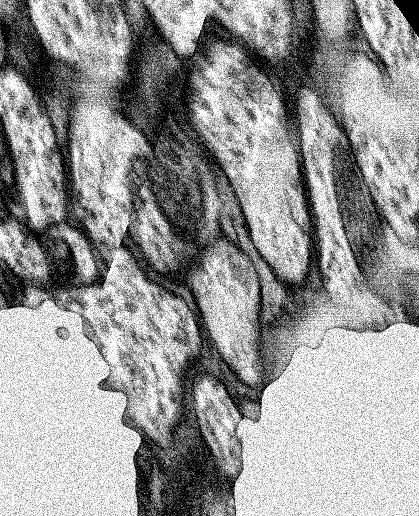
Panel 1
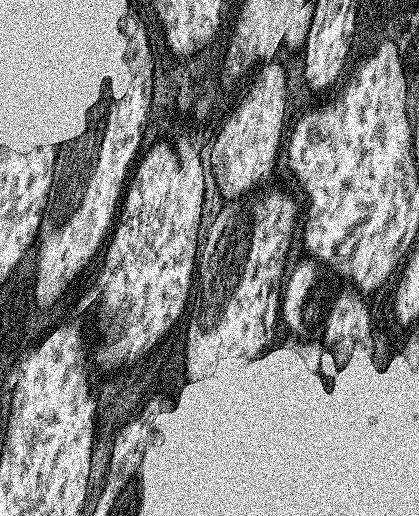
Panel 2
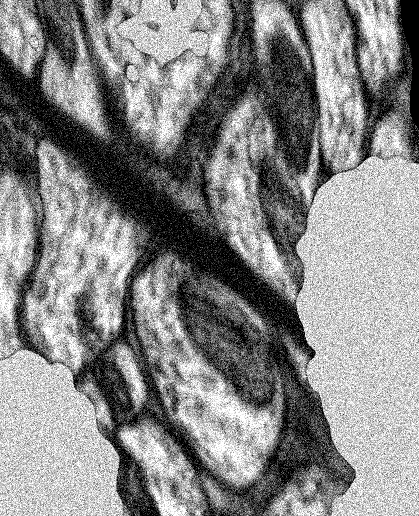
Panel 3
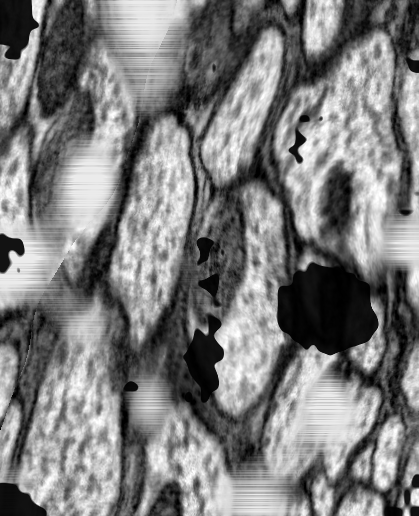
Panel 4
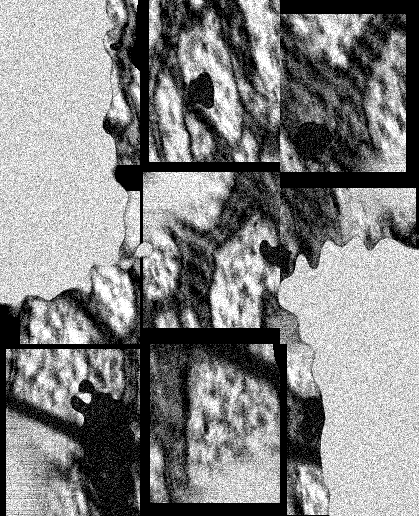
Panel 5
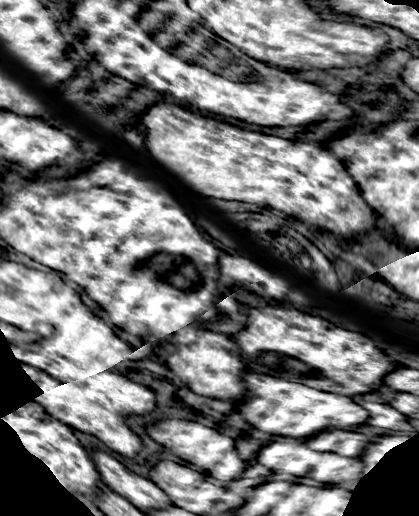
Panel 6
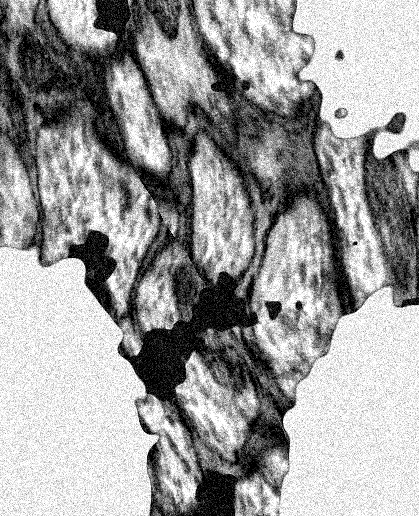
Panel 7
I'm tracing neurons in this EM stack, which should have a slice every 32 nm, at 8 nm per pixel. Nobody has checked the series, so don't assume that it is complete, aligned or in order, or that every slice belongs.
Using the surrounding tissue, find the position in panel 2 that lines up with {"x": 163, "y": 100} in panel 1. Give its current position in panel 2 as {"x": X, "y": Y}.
{"x": 146, "y": 363}

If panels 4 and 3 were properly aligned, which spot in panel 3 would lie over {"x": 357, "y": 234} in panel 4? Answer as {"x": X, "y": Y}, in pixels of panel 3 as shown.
{"x": 76, "y": 345}

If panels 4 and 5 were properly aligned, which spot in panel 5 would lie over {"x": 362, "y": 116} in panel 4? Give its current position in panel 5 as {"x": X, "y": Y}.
{"x": 43, "y": 377}

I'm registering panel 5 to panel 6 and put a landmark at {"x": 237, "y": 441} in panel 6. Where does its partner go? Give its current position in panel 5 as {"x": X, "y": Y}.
{"x": 163, "y": 38}

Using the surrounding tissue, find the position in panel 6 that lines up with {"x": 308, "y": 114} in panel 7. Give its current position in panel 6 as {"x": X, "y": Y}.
{"x": 78, "y": 54}

